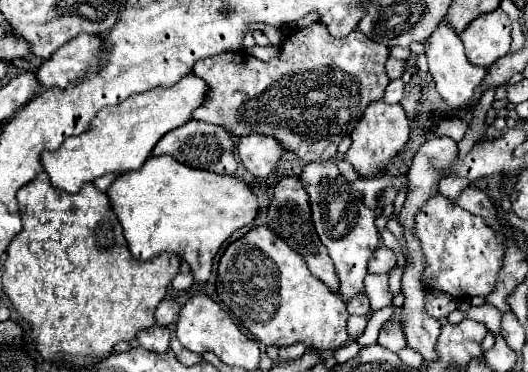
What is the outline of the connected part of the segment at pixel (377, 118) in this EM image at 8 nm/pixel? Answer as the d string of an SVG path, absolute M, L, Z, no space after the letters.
M383 100L371 102L359 120L355 132L351 134L351 148L345 154L345 160L355 166L361 178L379 178L383 176L383 166L407 144L409 140L409 120L401 104L385 104Z

